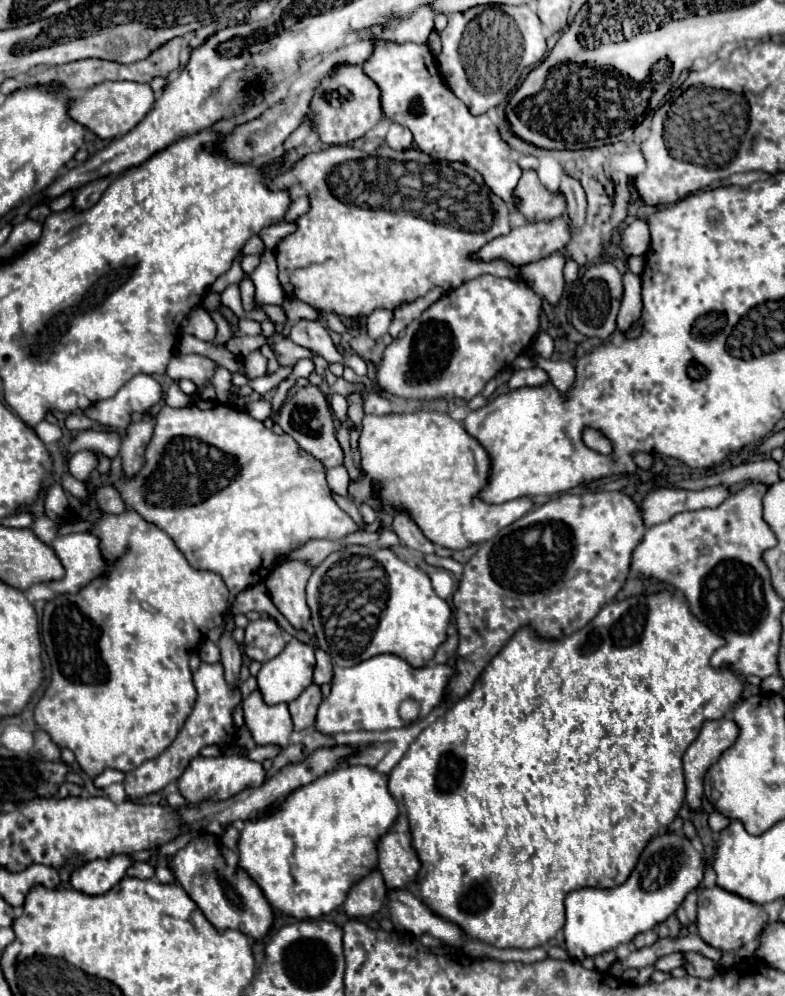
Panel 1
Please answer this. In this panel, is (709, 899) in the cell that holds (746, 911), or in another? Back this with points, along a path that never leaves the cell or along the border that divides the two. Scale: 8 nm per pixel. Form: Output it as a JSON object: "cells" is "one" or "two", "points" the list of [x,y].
{"cells":"one","points":[[728,903]]}

